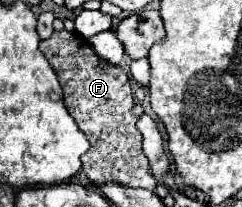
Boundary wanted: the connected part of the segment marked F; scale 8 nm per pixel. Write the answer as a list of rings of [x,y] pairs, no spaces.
[[[54,20],[53,26],[52,36],[40,41],[40,52],[56,70],[66,108],[90,142],[90,152],[82,156],[84,174],[94,184],[116,180],[126,186],[154,190],[158,182],[152,178],[148,158],[142,152],[142,138],[136,128],[138,116],[132,112],[134,96],[128,74],[120,66],[102,60],[82,36],[67,31],[62,20]]]

